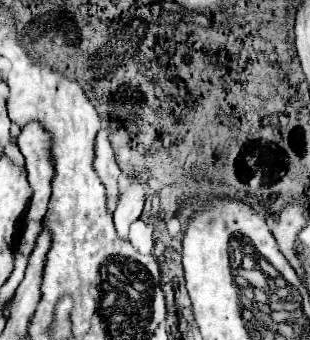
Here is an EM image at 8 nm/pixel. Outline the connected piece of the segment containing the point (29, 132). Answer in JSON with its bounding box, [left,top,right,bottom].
[18,122,54,256]

